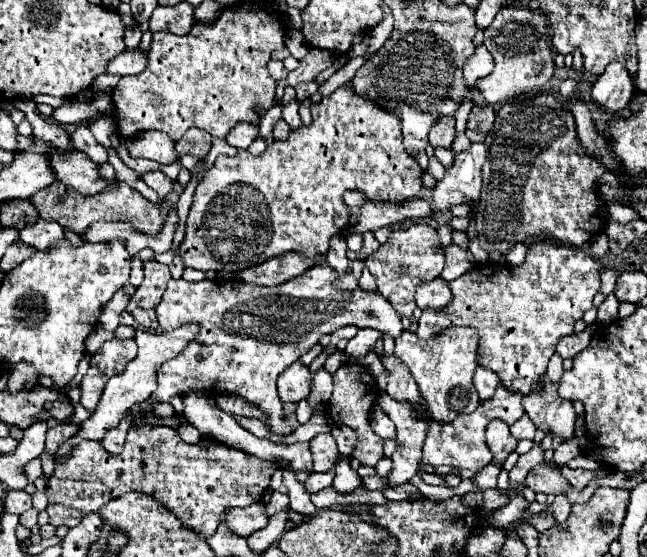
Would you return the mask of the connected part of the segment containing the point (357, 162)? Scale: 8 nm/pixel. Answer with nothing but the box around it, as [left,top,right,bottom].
[175,82,423,272]

